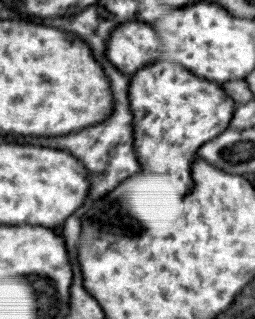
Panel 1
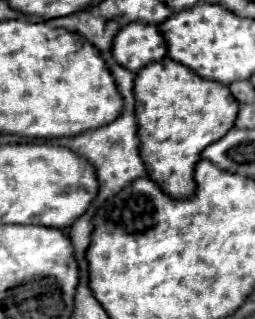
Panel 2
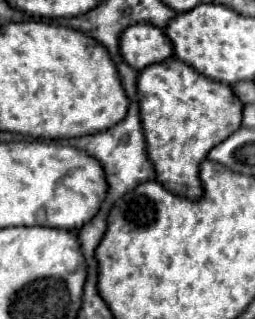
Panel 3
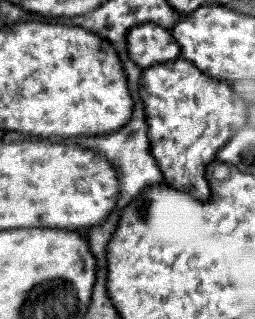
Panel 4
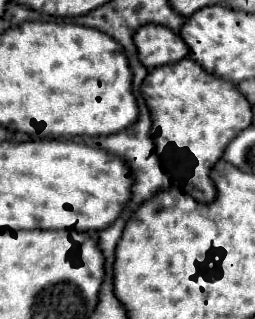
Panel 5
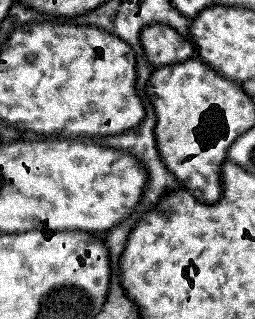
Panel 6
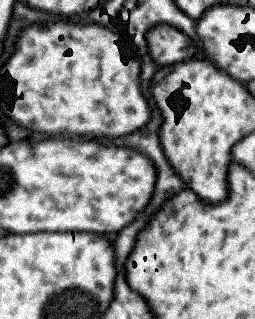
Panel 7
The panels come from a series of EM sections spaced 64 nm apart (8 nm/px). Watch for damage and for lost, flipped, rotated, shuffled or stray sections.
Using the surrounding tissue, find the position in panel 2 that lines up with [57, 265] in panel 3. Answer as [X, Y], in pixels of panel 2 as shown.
[57, 265]

